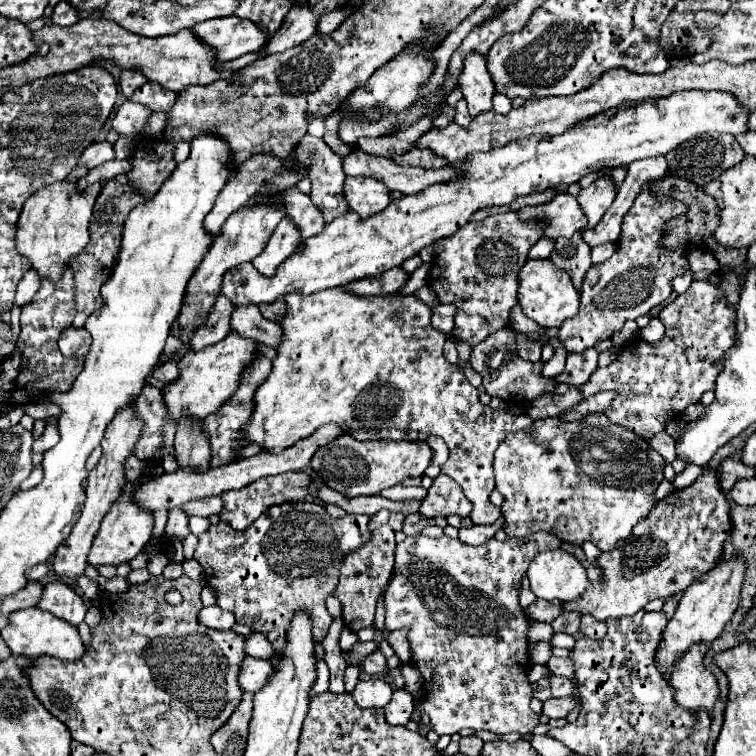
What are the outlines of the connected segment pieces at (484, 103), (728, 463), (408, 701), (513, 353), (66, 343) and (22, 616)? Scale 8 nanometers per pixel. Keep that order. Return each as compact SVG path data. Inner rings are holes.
M469 52L463 60L463 70L457 80L463 98L469 104L469 114L491 110L491 98L495 94L491 74L487 72L487 58L479 52Z
M725 458L721 460L721 466L719 466L719 480L721 480L721 488L727 492L737 480L741 478L749 478L749 476L755 476L755 470L747 464L743 464L741 460L735 460L735 458Z
M397 688L393 692L391 702L383 710L385 710L385 718L391 726L397 726L397 724L405 726L413 712L413 696L405 688Z
M501 328L487 336L483 342L473 346L471 350L471 364L473 368L483 376L483 386L485 392L491 396L499 396L501 400L515 404L515 402L529 402L539 398L543 392L553 392L555 382L549 378L541 376L541 366L543 362L527 362L519 358L517 354L517 338L511 328Z
M67 328L63 330L61 338L59 338L59 350L63 356L71 356L71 358L81 358L85 356L85 352L89 352L89 332L85 332L85 328Z
M25 608L13 612L9 616L9 626L1 630L1 638L7 642L13 654L27 656L27 658L47 654L59 660L77 660L85 652L85 644L81 642L77 628L41 608Z

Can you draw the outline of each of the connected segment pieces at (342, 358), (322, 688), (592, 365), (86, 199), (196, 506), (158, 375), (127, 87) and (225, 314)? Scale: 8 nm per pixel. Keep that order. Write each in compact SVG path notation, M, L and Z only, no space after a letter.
M329 288L329 290L317 292L317 294L309 294L309 296L305 296L301 292L293 292L293 294L285 296L285 302L287 302L289 310L287 310L283 322L279 322L283 326L283 330L285 330L283 344L277 348L277 358L273 360L273 370L271 370L269 378L255 392L255 412L253 412L251 420L249 420L249 424L245 426L245 436L251 442L261 444L269 452L281 452L287 446L293 446L295 442L311 436L319 426L329 424L329 422L341 424L341 428L345 428L357 440L381 440L381 438L425 440L429 434L441 436L447 442L450 454L447 462L441 466L441 473L453 478L463 488L469 502L473 504L473 510L471 510L469 518L473 520L473 524L491 524L491 522L495 522L501 516L501 510L495 508L489 502L489 494L495 490L493 454L495 454L497 446L505 440L505 436L509 432L529 428L529 424L533 424L533 420L527 414L511 414L507 410L491 410L489 406L483 406L479 402L479 390L469 384L465 372L459 366L453 366L443 358L443 344L445 344L447 336L431 326L431 308L425 302L421 302L415 294L399 294L397 292L397 294L389 294L389 296L359 296L359 294L353 294L353 292L345 292L345 288Z
M324 660L317 662L317 680L310 692L309 699L313 696L329 690L329 672L328 666Z
M589 348L589 350L579 352L579 354L569 354L565 370L559 376L555 376L553 380L557 384L565 382L565 384L571 384L571 386L585 384L597 368L597 356L599 356L599 352L595 348Z
M57 182L41 188L25 202L17 220L15 248L29 260L31 268L41 278L57 284L63 278L63 272L69 268L71 260L83 252L85 244L89 244L89 218L99 190L101 184L91 184L83 194L77 194L75 184Z
M209 496L209 498L201 498L201 500L191 500L189 504L183 504L181 510L187 516L211 516L211 514L219 514L221 510L221 498L219 496Z
M167 360L167 362L159 364L159 366L153 370L153 374L151 374L151 376L153 376L155 380L159 380L161 384L167 384L169 380L177 378L177 362Z
M123 70L119 78L119 86L125 98L129 98L137 88L141 88L147 82L147 76L141 70Z
M219 294L213 308L209 310L205 324L193 332L193 340L189 342L191 350L201 350L223 340L231 332L231 312L233 304L229 304L229 300L225 300L225 296Z

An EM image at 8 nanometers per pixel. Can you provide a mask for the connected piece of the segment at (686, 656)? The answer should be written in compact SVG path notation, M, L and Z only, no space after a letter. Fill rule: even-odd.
M707 642L693 644L673 666L669 684L675 690L675 700L683 708L711 710L719 698L719 686L715 676L705 668L703 656L709 650Z

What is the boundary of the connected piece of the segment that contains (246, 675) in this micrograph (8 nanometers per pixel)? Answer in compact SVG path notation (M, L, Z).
M245 656L239 674L241 690L255 694L257 690L261 690L261 684L265 684L265 676L269 676L269 672L273 672L273 664L269 660Z

